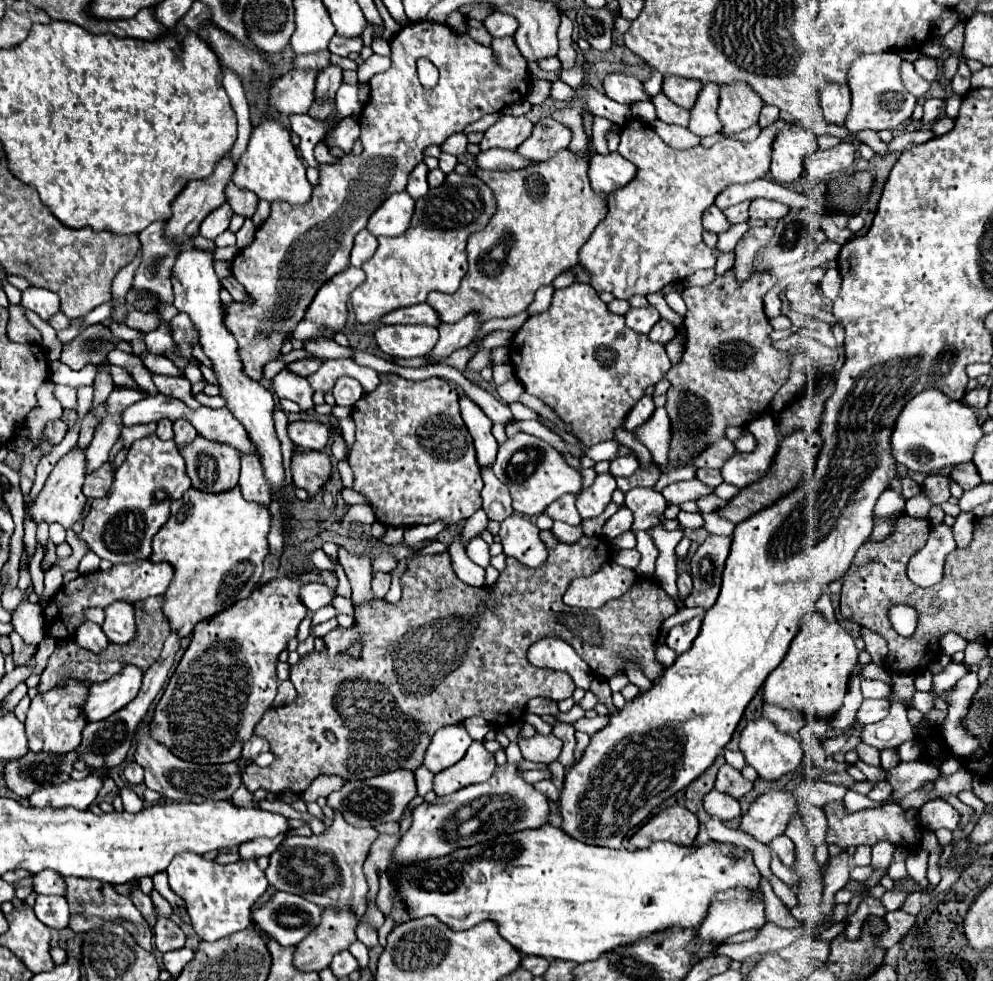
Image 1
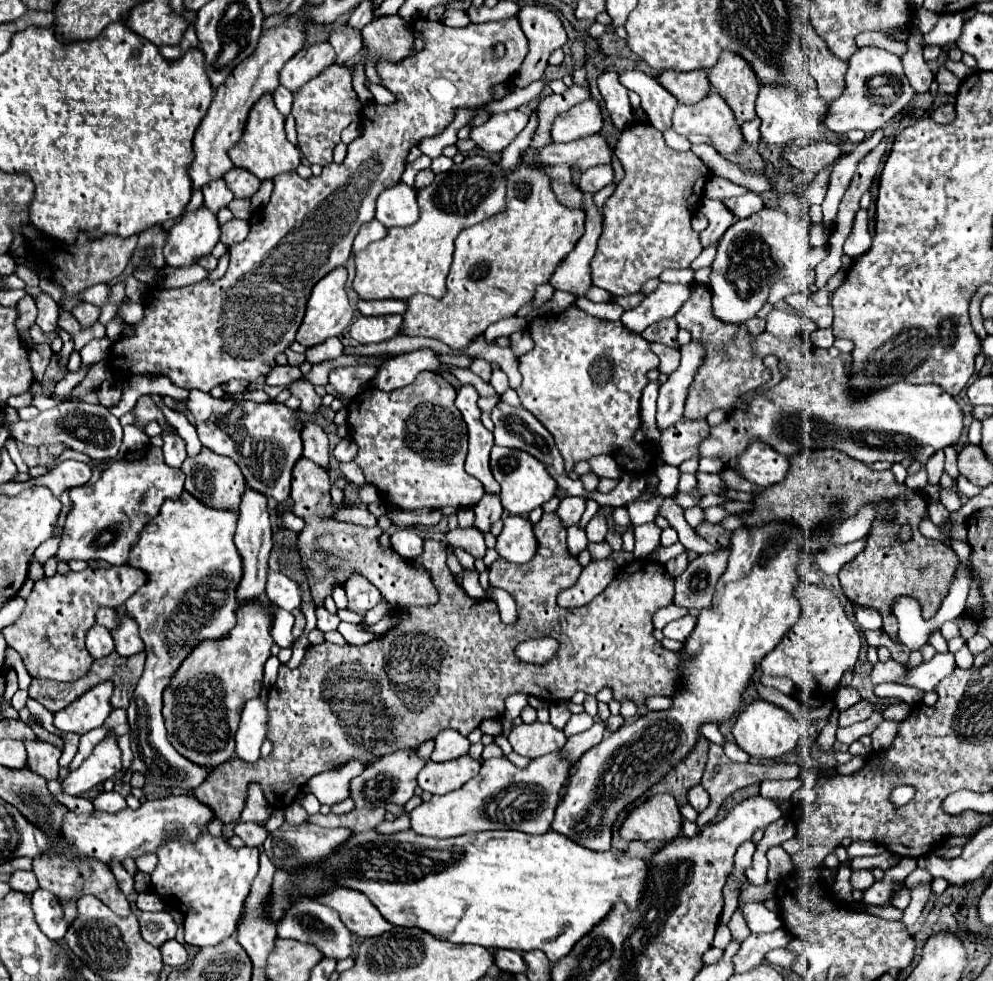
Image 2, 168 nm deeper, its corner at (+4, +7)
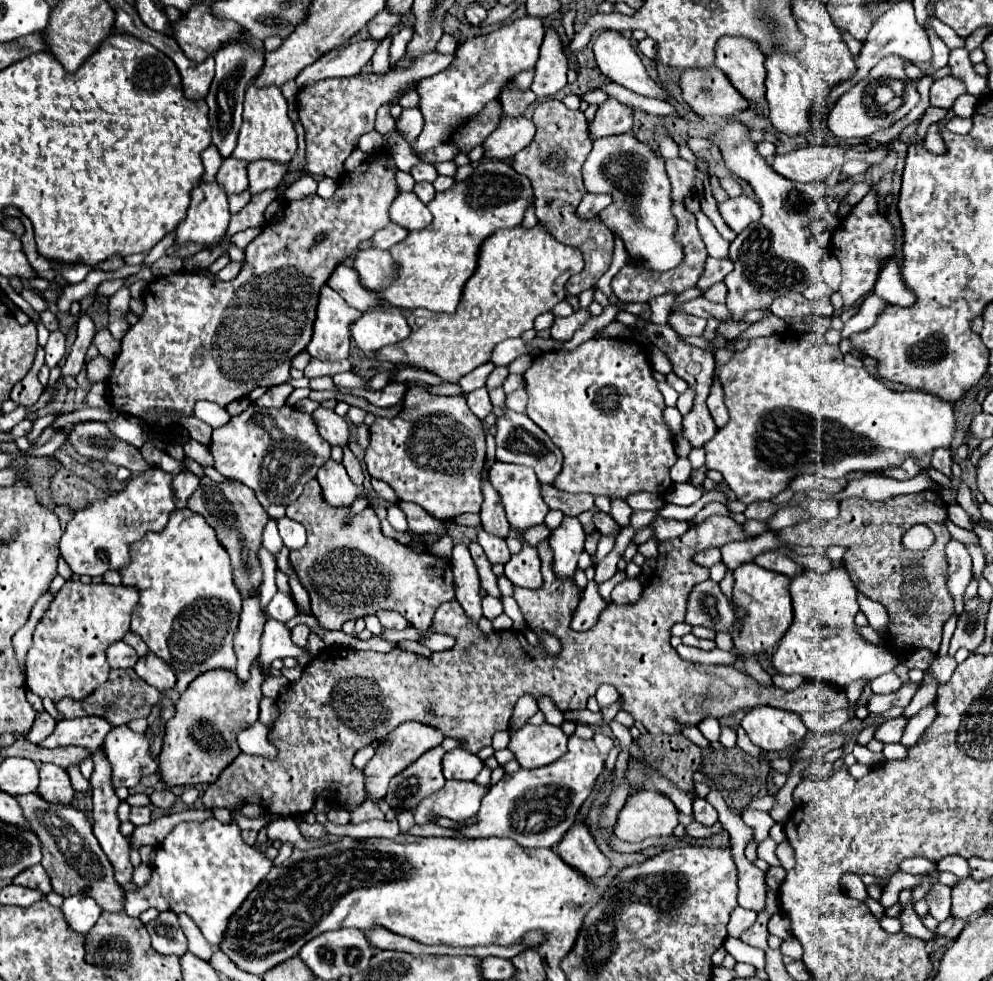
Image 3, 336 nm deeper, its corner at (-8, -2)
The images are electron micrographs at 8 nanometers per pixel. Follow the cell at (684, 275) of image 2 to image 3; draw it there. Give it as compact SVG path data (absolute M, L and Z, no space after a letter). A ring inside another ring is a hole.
M666 294L666 296L656 296L652 300L648 300L648 306L652 310L652 322L654 324L666 324L666 318L670 314L670 308L674 304L674 294Z

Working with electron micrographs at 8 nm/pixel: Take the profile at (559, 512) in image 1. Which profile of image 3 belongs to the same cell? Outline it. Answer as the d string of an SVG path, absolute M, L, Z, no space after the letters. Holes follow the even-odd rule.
M504 410L504 414L498 418L496 426L498 426L498 434L496 434L496 460L528 466L528 468L532 468L536 472L538 480L540 480L540 472L542 472L542 482L552 482L556 478L556 474L560 472L560 466L562 466L560 450L546 436L546 432L542 428L538 428L526 414Z

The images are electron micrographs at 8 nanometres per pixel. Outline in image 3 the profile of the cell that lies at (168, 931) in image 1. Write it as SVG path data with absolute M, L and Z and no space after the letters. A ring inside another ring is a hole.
M160 912L158 918L146 924L152 938L152 948L158 954L182 956L186 952L186 936L178 924L178 916L172 912Z

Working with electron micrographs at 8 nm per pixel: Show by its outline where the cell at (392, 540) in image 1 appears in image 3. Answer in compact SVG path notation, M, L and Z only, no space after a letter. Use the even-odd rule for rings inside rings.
M380 610L380 614L376 614L378 620L382 622L384 628L394 628L394 630L404 630L408 626L408 622L396 614L396 612L388 612L388 610Z

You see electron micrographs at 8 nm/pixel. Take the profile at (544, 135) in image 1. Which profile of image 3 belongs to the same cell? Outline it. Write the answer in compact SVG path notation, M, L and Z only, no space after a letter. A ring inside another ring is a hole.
M610 96L604 104L598 106L596 118L590 124L590 138L596 140L602 136L624 134L632 130L632 124L634 124L634 108Z

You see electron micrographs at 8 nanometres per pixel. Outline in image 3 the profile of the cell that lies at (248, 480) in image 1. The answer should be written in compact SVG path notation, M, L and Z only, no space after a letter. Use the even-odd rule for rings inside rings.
M252 594L252 596L244 598L238 632L234 636L234 652L238 658L236 676L240 680L250 678L250 668L252 668L254 660L260 656L262 630L264 630L264 616L260 614L258 594Z

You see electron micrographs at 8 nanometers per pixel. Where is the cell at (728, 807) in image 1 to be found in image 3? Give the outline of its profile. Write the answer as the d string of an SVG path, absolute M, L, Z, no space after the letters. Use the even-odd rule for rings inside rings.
M694 798L694 808L692 808L694 820L700 822L702 826L714 826L718 822L718 814L710 802L704 798Z

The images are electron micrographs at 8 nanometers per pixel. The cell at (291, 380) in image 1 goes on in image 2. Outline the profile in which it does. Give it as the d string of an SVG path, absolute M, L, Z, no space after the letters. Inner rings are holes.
M296 379L296 381L292 381L292 383L288 385L288 391L290 391L294 397L300 399L300 403L302 403L300 409L302 409L302 411L306 411L306 413L318 411L318 407L320 407L320 397L316 395L312 383L308 383L308 381L304 381L304 379Z

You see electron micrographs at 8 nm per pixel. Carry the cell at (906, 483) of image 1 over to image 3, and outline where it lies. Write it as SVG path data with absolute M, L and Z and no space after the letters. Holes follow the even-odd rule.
M940 448L940 450L936 450L936 452L932 454L932 466L934 466L936 470L940 470L942 474L946 474L948 478L952 478L952 470L950 470L950 466L952 466L952 450L950 450L950 448Z

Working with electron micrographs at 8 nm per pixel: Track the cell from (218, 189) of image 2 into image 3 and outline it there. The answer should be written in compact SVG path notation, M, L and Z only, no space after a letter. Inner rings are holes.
M226 158L216 174L216 180L224 186L226 194L240 194L242 190L248 188L248 174L246 174L246 166L242 160L236 158Z

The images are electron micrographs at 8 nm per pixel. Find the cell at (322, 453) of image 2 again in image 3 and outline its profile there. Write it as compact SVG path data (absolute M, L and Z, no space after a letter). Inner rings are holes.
M328 460L320 470L318 470L318 476L316 476L320 488L322 488L322 496L326 500L328 506L332 508L348 508L352 506L358 498L366 498L366 504L368 508L374 510L374 514L380 518L380 520L386 519L387 509L384 506L380 506L372 494L364 488L364 486L356 486L348 474L346 474L346 468L334 460Z

